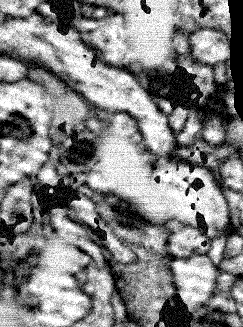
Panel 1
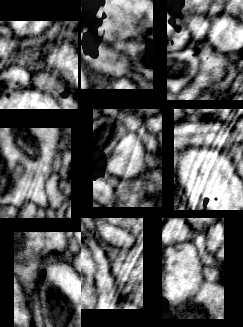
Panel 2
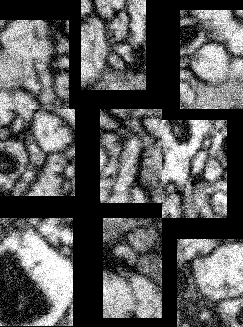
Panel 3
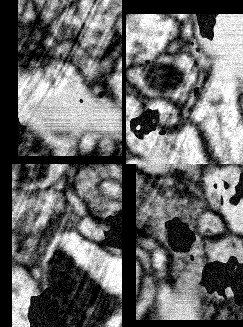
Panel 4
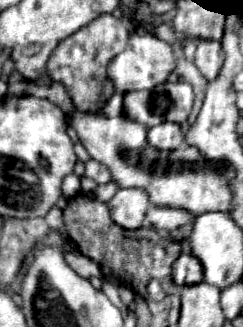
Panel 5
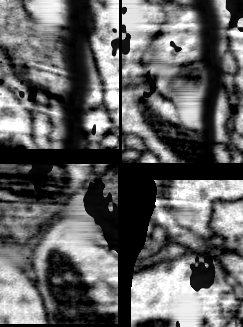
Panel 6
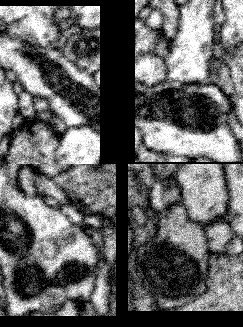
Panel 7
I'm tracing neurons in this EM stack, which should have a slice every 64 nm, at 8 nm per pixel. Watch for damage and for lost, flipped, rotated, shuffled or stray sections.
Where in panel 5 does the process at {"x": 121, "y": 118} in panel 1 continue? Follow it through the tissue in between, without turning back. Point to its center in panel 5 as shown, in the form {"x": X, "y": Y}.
{"x": 170, "y": 136}

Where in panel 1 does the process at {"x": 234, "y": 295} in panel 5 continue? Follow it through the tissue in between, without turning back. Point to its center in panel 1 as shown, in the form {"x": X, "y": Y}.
{"x": 235, "y": 245}

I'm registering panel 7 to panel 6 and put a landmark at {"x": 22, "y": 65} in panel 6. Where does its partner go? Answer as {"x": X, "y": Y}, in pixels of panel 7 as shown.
{"x": 76, "y": 198}

